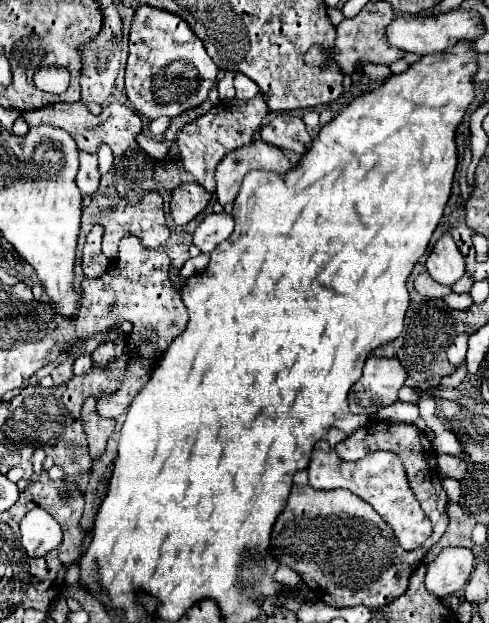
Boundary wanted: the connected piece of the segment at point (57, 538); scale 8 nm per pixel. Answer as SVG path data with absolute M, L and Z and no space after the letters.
M35 508L25 514L21 520L21 544L29 556L37 556L37 552L51 552L61 544L63 532L59 522L45 512L43 508Z

